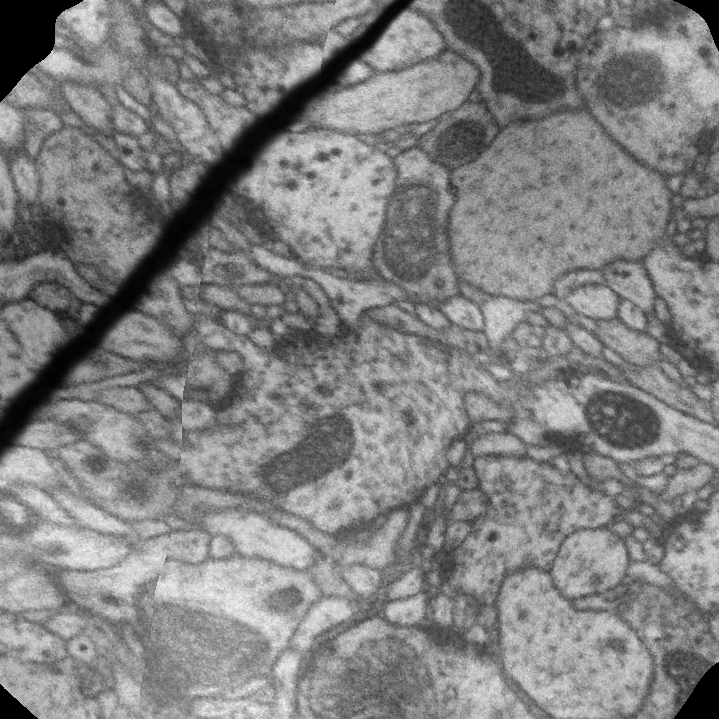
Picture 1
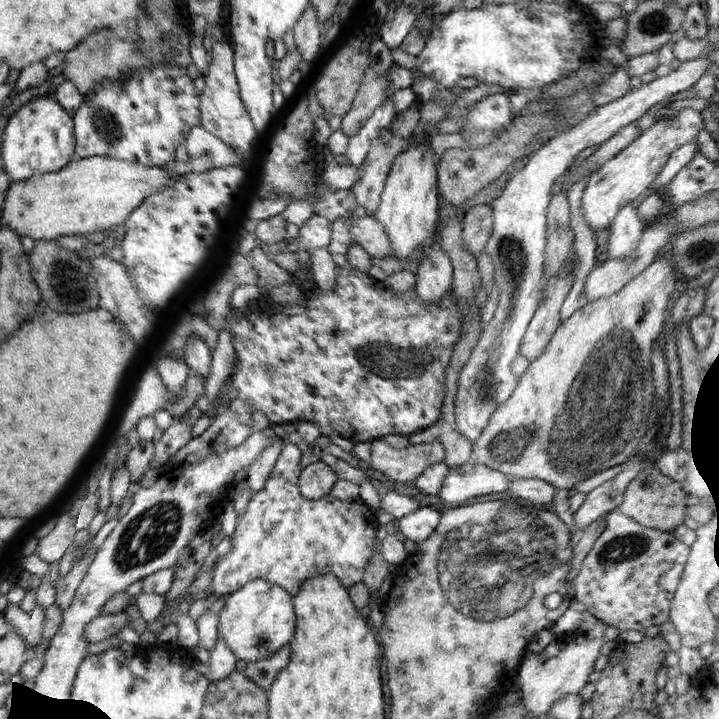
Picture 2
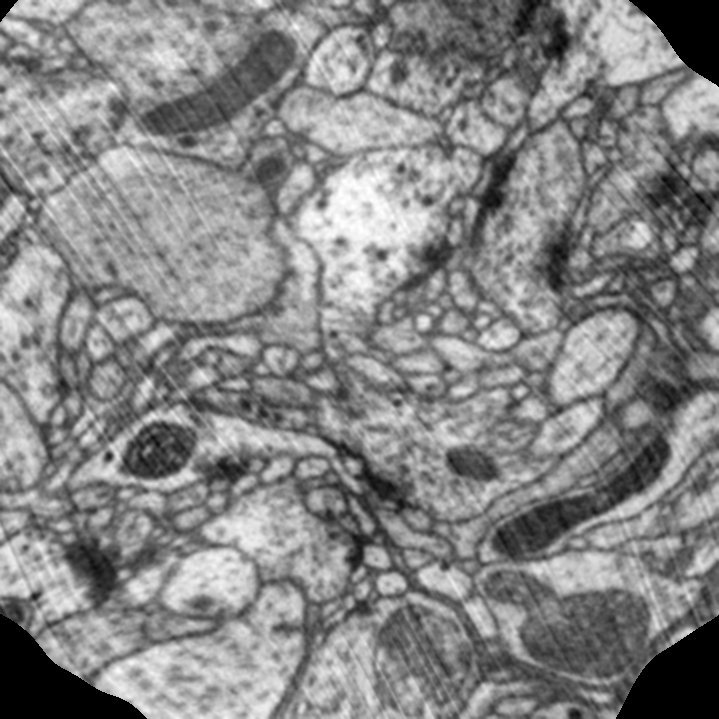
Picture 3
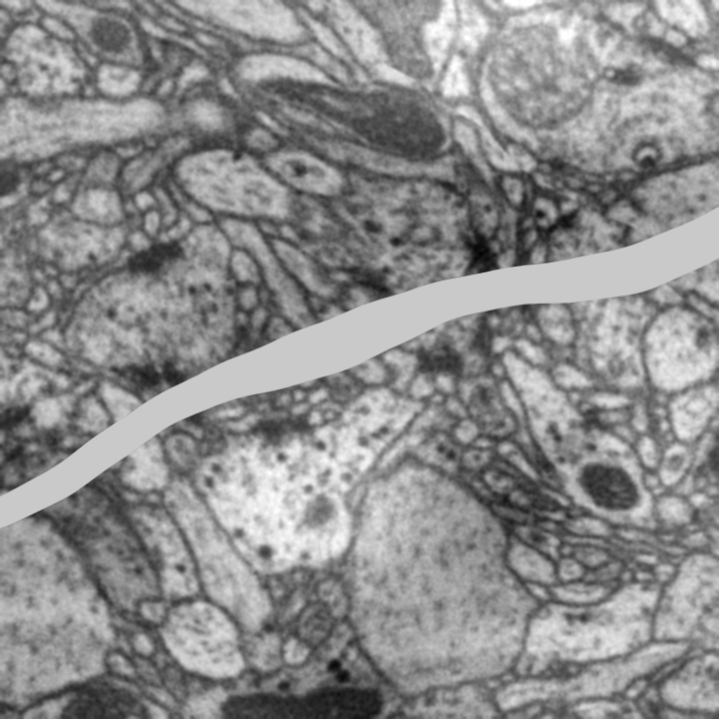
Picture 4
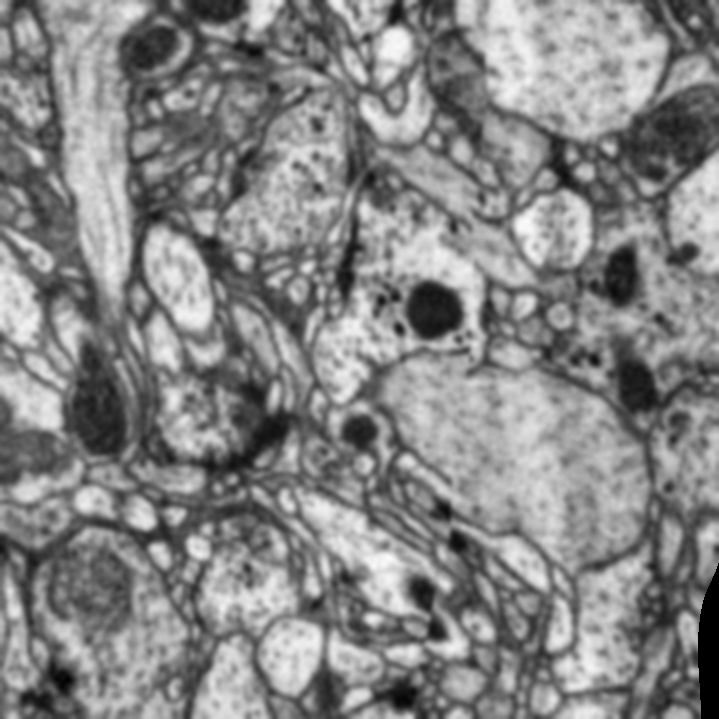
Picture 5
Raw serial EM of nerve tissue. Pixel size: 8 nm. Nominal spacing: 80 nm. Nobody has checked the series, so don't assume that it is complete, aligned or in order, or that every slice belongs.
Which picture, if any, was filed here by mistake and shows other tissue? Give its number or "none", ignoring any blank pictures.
none

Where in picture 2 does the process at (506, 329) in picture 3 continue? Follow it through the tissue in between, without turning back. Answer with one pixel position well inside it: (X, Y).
(316, 235)

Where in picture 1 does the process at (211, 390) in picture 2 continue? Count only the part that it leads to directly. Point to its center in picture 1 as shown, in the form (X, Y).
(499, 315)

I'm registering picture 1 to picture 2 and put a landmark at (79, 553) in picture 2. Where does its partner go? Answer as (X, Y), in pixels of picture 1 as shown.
(671, 389)

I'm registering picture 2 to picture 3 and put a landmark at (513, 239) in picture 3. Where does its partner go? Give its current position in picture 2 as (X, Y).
(277, 158)

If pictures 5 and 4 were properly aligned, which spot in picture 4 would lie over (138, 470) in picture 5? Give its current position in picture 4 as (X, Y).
(465, 162)

